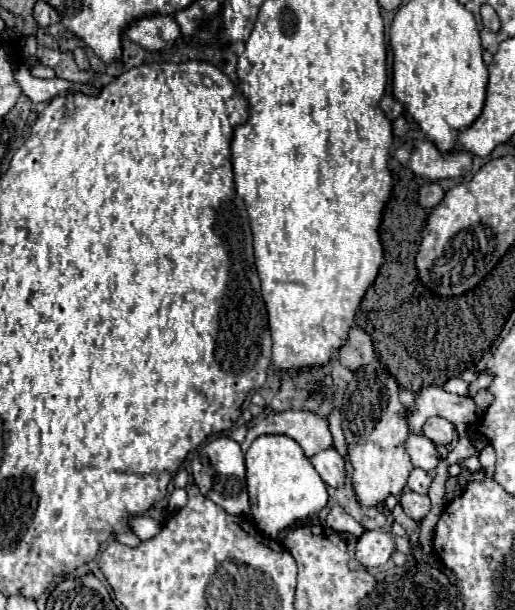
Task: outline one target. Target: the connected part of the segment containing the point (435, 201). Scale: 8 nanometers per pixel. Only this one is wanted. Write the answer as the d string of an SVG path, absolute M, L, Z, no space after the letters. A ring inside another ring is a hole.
M426 182L422 188L420 188L420 192L418 192L418 200L420 200L420 204L424 206L424 208L434 208L434 206L438 206L440 202L442 202L442 198L444 198L444 190L442 190L442 186L438 184L438 182Z

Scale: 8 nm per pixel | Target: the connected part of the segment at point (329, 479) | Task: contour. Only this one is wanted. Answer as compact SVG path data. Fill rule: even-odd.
M330 448L330 450L324 450L316 456L310 458L312 466L316 468L316 472L320 474L320 478L332 486L332 488L342 488L344 486L344 478L346 478L346 466L344 466L344 460L342 456Z

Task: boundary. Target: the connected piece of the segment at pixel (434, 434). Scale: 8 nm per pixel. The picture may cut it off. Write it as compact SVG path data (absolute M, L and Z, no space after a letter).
M428 418L428 422L424 424L422 432L424 432L426 438L430 438L432 442L442 444L442 446L450 446L452 440L456 438L454 426L444 418Z

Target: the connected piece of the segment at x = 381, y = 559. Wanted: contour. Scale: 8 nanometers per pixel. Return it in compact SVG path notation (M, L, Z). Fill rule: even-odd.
M372 530L364 532L356 544L356 558L362 566L374 568L386 564L386 560L396 550L394 536L386 530Z

